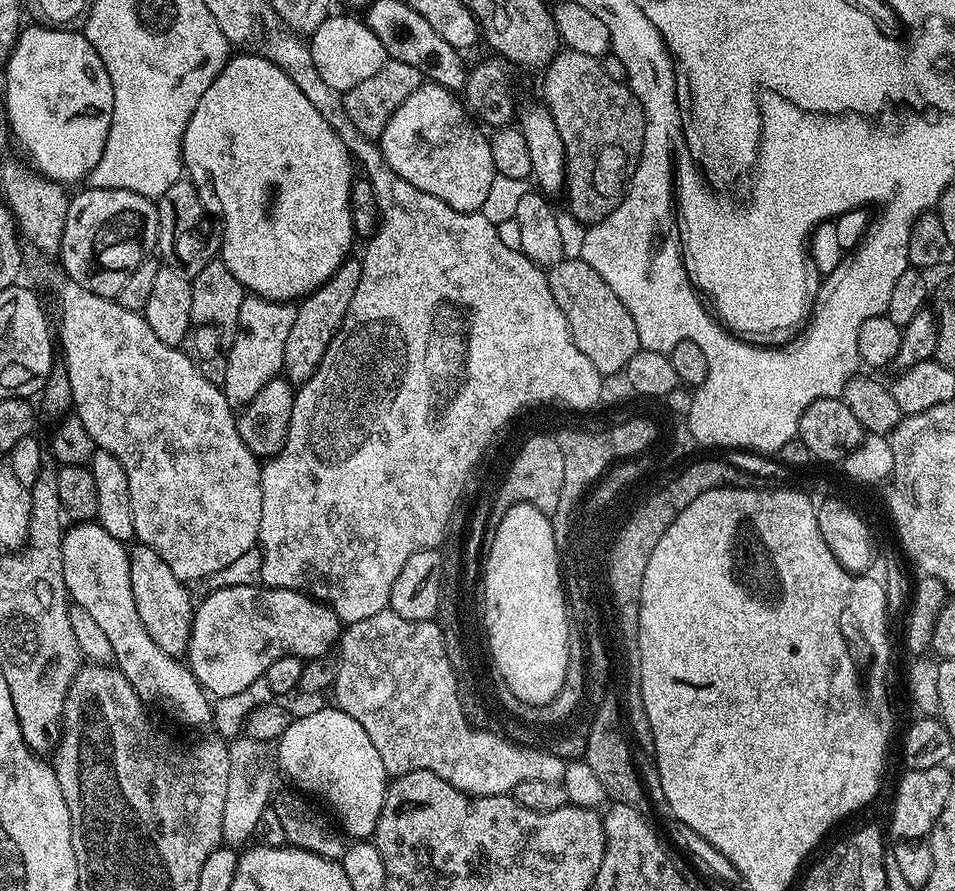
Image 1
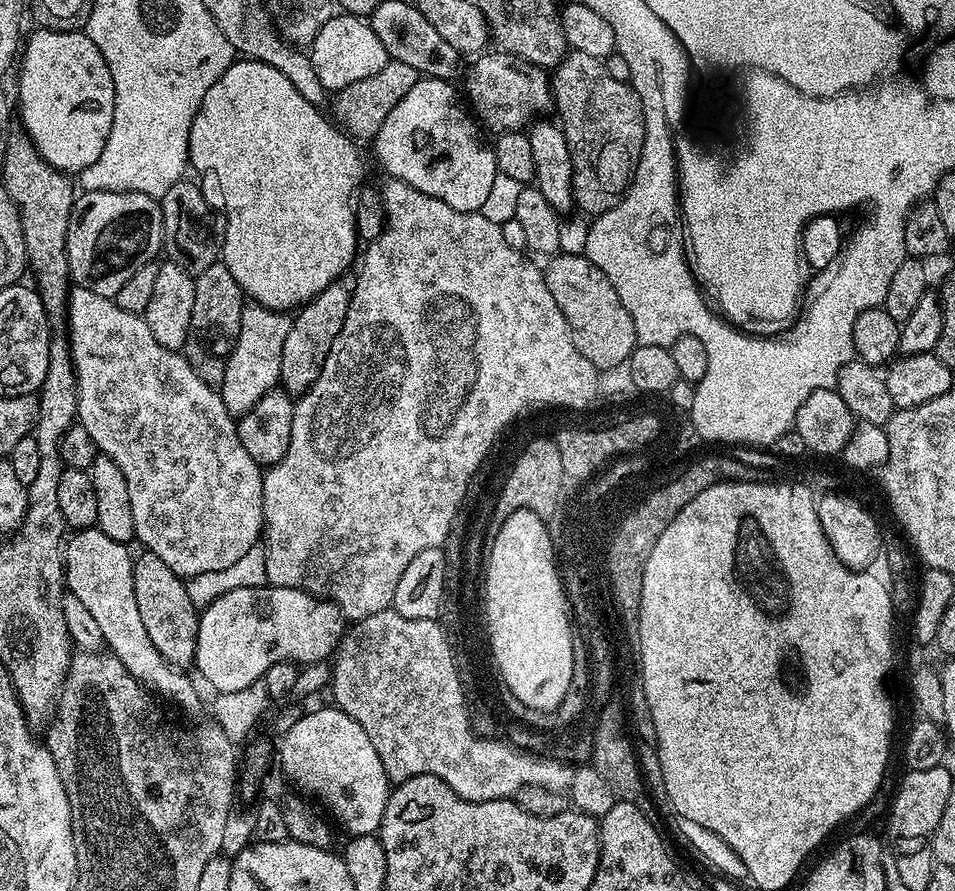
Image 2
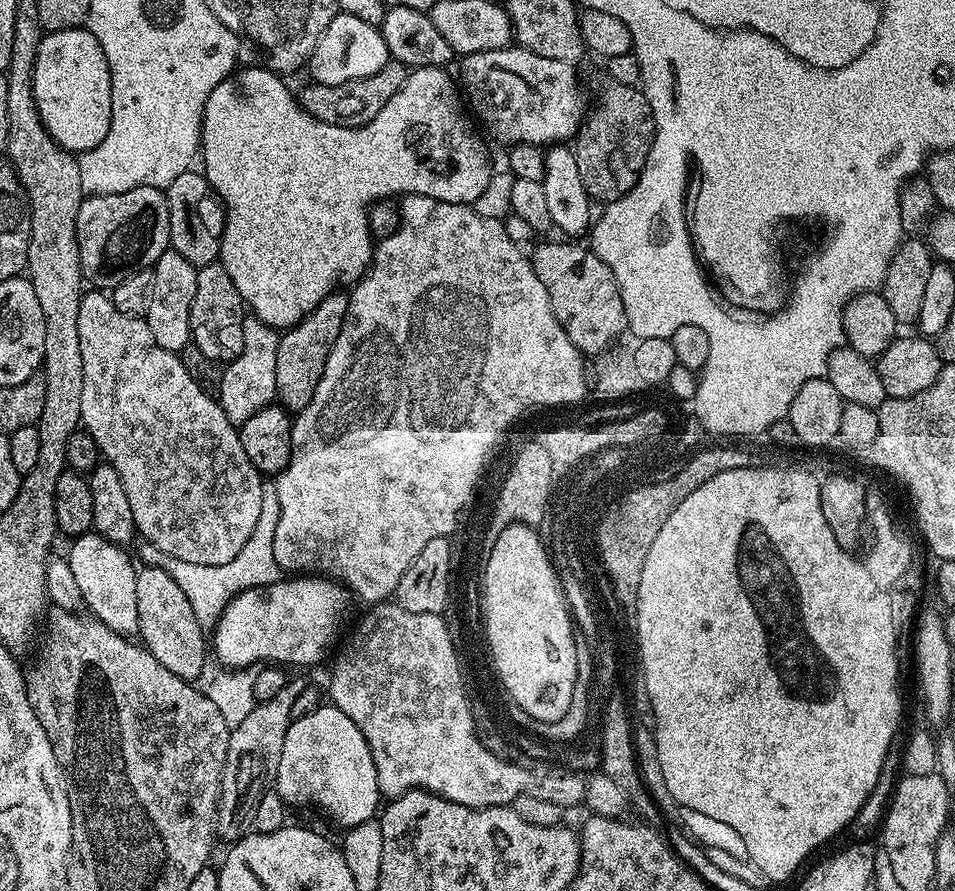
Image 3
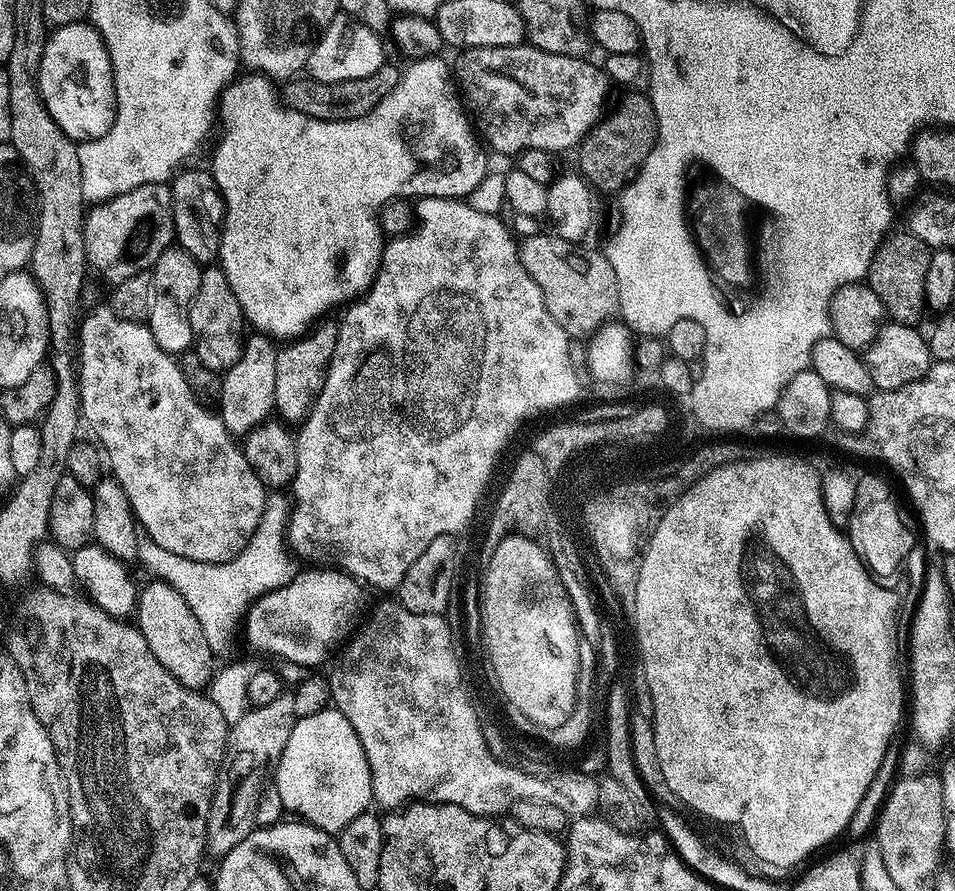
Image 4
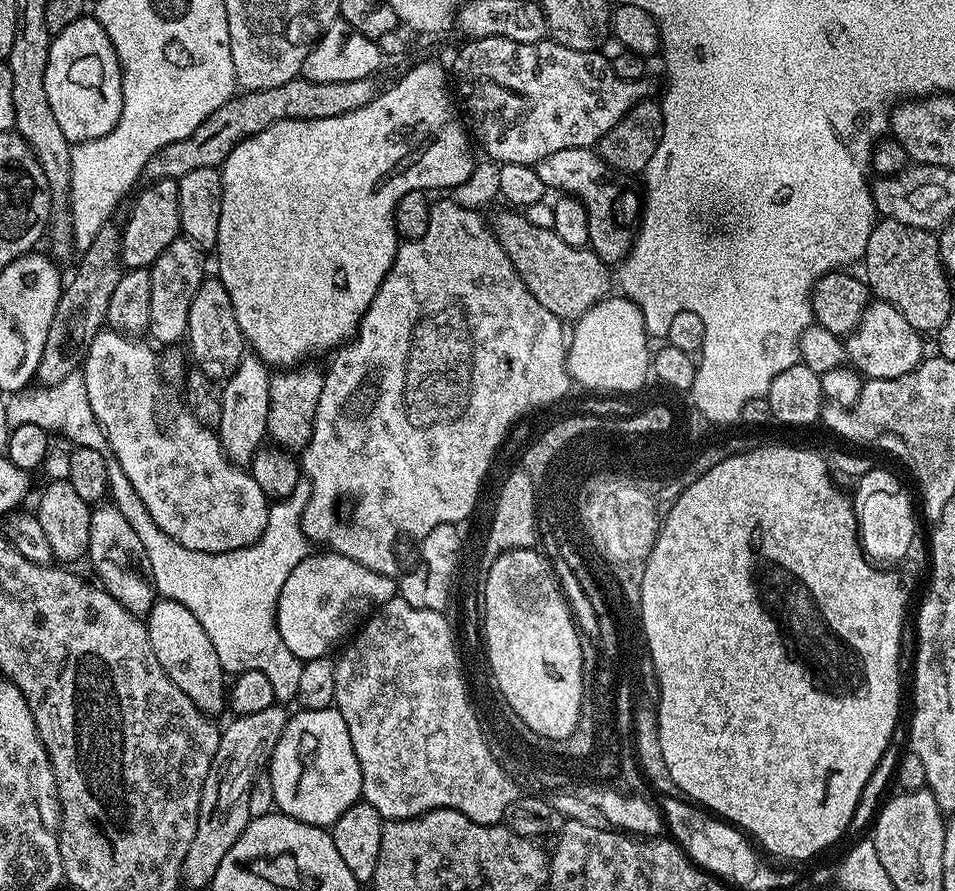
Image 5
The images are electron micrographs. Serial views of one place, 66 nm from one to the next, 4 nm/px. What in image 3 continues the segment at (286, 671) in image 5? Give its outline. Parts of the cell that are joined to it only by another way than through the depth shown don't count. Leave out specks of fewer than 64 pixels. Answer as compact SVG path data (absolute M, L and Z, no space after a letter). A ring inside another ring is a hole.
M275 490L265 491L262 502L262 514L258 514L258 526L254 526L254 534L246 541L246 546L238 550L238 555L226 562L222 566L198 566L197 563L182 562L173 556L162 554L152 544L141 543L140 556L143 563L148 566L164 568L178 582L182 594L186 594L186 599L190 602L190 607L194 610L194 618L205 630L215 629L216 623L220 621L220 616L224 608L240 592L246 592L251 588L265 588L267 584L275 584L281 575L281 568L276 565L274 556L274 538L278 530L278 518L280 517L280 503Z

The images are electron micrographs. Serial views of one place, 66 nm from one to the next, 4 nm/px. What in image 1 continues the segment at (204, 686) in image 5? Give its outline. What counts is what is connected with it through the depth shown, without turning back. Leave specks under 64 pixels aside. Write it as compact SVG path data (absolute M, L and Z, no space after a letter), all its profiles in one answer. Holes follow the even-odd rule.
M136 542L131 545L128 561L130 562L130 586L134 590L134 606L138 606L138 618L146 626L146 634L166 654L180 658L187 653L190 634L192 633L192 614L194 599L188 593L189 585L179 580L162 562L162 558L150 546Z

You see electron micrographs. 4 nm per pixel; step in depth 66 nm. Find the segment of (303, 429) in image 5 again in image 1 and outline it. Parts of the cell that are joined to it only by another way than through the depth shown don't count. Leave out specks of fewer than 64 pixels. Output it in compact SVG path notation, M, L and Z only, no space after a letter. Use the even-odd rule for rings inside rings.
M349 258L338 266L338 270L321 288L308 293L299 301L294 326L286 337L286 354L284 355L283 375L299 386L318 370L334 334L342 326L346 318L346 310L350 310L350 298L354 298L354 290L358 290L358 281L362 279L360 260Z

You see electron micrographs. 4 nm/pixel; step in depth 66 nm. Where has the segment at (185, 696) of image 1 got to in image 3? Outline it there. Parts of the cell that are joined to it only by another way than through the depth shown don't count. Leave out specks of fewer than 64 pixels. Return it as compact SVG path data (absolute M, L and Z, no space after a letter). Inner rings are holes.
M95 531L75 537L69 544L72 545L69 546L68 552L66 551L66 559L70 571L74 574L74 582L78 582L78 590L82 590L84 608L120 636L135 637L140 630L138 626L138 586L136 585L137 565L132 565L131 558L124 553L127 551L121 545L111 544L105 536L96 535Z

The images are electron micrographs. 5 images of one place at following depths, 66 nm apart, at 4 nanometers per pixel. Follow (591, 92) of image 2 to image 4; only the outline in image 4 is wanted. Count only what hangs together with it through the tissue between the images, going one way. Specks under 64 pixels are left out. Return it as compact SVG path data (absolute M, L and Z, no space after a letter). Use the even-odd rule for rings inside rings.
M643 91L632 92L616 109L609 111L600 123L580 141L579 175L583 176L593 189L619 193L640 172L640 167L650 158L650 150L656 145L658 122L652 101Z

